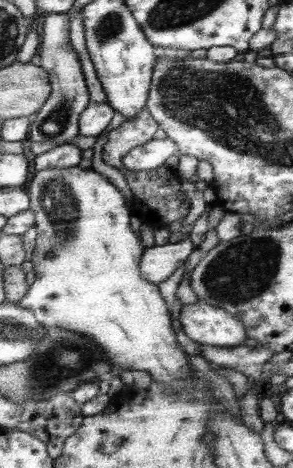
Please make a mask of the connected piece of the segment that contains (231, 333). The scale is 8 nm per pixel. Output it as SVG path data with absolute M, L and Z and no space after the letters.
M202 300L182 305L179 322L187 336L198 344L227 348L245 345L249 337L235 315Z

